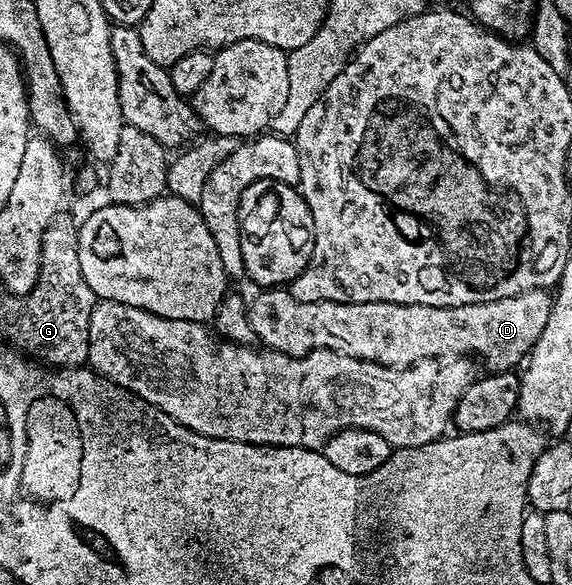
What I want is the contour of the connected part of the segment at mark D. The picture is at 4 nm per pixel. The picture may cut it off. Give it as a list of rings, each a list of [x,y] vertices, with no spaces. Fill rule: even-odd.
[[[269,287],[252,302],[248,302],[249,322],[253,335],[262,346],[292,357],[303,357],[312,349],[330,349],[355,359],[374,361],[380,365],[404,367],[414,365],[427,357],[444,358],[446,355],[468,355],[485,360],[485,369],[503,373],[522,364],[523,358],[543,335],[547,319],[553,310],[554,298],[546,290],[532,289],[507,299],[495,299],[491,303],[475,303],[463,307],[427,307],[426,305],[400,305],[399,303],[299,303],[285,287]]]

